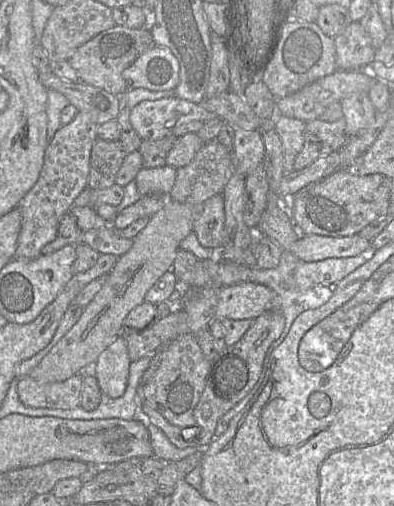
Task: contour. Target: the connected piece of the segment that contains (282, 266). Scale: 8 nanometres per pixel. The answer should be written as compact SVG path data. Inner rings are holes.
M283 251L279 264L273 269L253 267L254 282L265 285L274 291L270 303L272 310L279 310L285 318L281 335L286 336L295 318L305 310L317 308L329 300L333 287L356 268L365 263L368 254L351 257L327 258L320 261L305 262L289 251Z

